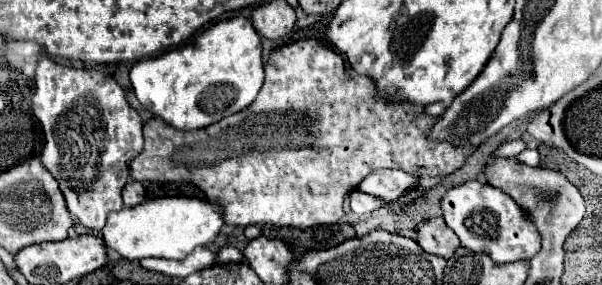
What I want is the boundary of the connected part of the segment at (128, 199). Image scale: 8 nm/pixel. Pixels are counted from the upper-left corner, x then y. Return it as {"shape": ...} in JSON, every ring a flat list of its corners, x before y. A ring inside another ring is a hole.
{"shape":[[129,180,123,188,123,202,127,208,133,208,137,204,141,204,145,200,145,188,141,182,135,182,135,180]]}

